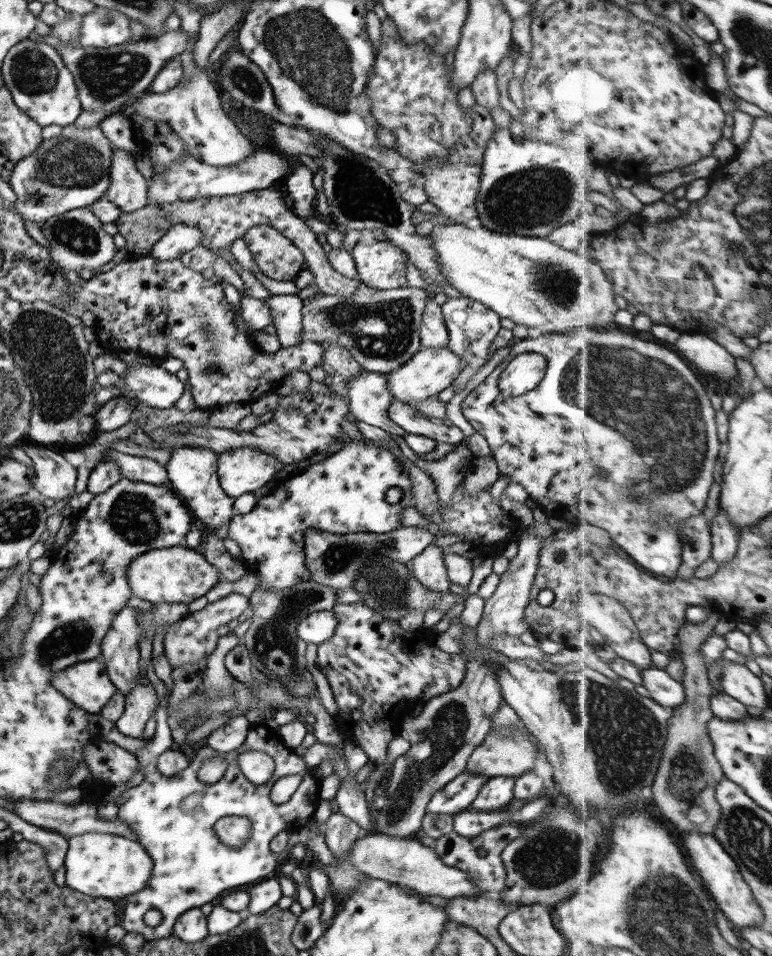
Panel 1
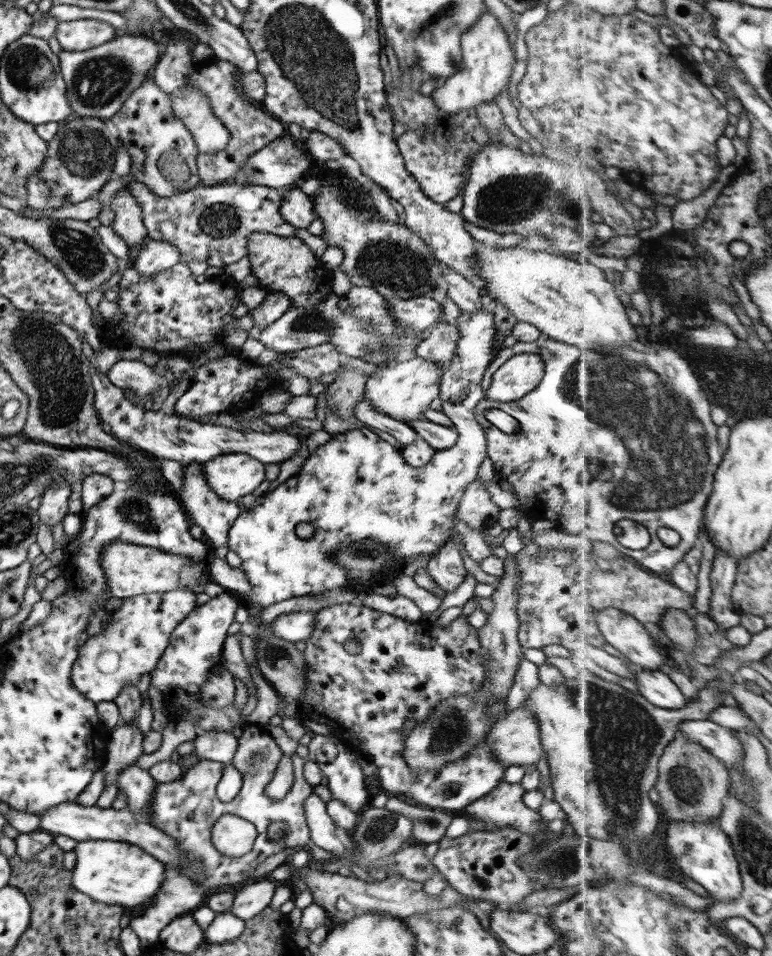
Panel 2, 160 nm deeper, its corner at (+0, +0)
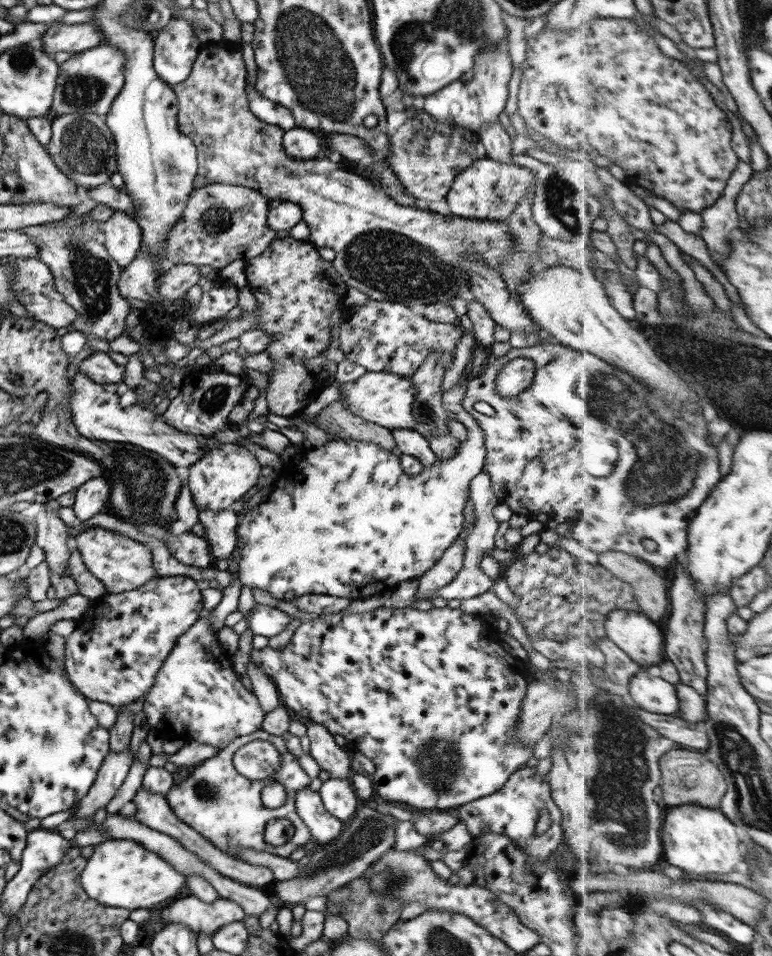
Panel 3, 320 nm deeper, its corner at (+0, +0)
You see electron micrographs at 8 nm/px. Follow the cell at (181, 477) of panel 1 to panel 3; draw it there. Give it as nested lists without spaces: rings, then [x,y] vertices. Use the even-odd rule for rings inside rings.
[[[231,508],[213,512],[212,510],[199,510],[198,522],[203,525],[204,536],[210,548],[213,559],[226,560],[235,550],[236,526],[239,514]]]

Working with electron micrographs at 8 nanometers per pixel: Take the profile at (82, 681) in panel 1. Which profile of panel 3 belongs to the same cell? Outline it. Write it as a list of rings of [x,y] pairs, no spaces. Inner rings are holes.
[[[169,575],[147,581],[130,591],[89,599],[88,609],[76,622],[75,629],[64,638],[64,670],[67,681],[85,700],[103,702],[113,708],[129,705],[143,697],[154,684],[155,675],[177,637],[203,612],[199,592],[198,583],[190,577]]]

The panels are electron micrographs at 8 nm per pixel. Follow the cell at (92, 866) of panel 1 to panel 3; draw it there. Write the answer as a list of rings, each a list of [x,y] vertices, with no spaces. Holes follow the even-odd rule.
[[[107,839],[94,844],[91,856],[86,858],[80,874],[80,885],[85,894],[99,905],[116,909],[148,909],[173,898],[185,889],[186,878],[168,862],[163,862],[154,852],[145,850],[132,840]]]

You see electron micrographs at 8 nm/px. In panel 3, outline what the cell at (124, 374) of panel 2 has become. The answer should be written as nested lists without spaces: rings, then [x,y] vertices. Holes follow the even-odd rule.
[[[94,351],[77,364],[77,372],[82,372],[97,384],[113,384],[123,380],[124,367],[113,362],[106,353]]]

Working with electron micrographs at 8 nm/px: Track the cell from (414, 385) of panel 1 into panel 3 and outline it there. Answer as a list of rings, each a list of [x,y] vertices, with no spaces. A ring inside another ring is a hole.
[[[365,371],[355,381],[341,384],[339,391],[351,414],[383,428],[390,428],[390,430],[413,429],[416,424],[411,414],[414,386],[412,386],[410,378],[411,376],[398,376],[398,374],[389,374],[388,372]]]

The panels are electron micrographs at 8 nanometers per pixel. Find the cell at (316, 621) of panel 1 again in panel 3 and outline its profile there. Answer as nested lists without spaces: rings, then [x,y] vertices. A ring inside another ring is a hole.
[[[255,604],[249,610],[246,626],[248,626],[253,635],[259,634],[259,636],[265,636],[265,638],[269,639],[271,636],[279,634],[292,619],[275,607]]]

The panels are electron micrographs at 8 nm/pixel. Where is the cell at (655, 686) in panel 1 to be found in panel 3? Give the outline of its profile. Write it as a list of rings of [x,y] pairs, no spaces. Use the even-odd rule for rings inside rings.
[[[640,670],[630,680],[628,690],[636,705],[645,711],[673,716],[681,710],[677,685],[659,678],[655,671]]]

